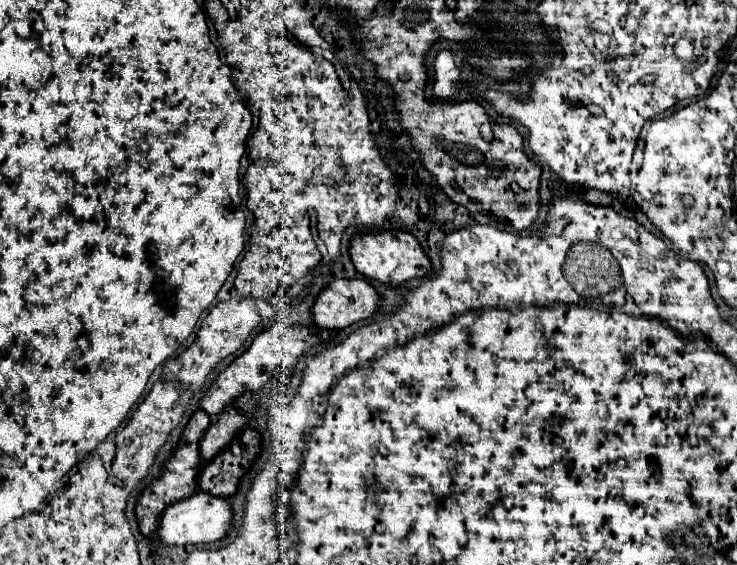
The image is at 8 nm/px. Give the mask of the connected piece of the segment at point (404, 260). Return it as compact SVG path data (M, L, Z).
M386 230L378 234L356 234L350 242L350 258L356 270L384 284L402 284L410 278L424 278L430 272L430 260L418 240L404 230Z

